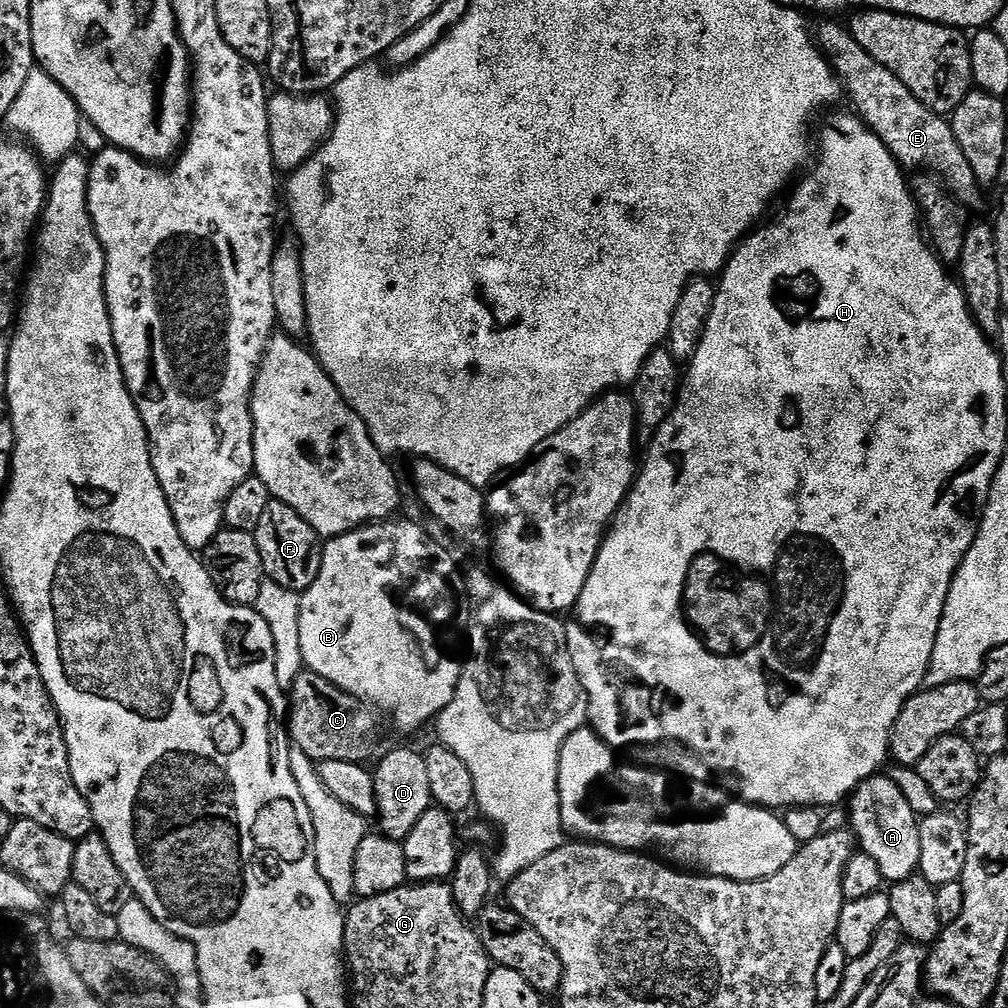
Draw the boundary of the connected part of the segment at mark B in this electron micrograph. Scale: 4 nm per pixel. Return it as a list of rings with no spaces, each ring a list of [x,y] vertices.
[[[389,518],[379,522],[364,525],[363,528],[356,528],[353,532],[347,532],[341,536],[331,537],[323,545],[322,564],[321,569],[318,570],[318,576],[314,579],[314,584],[302,593],[300,598],[300,617],[298,618],[298,634],[302,634],[302,658],[304,659],[304,666],[307,671],[318,674],[322,678],[326,678],[326,682],[330,682],[334,686],[338,686],[343,692],[348,693],[349,696],[356,696],[358,699],[367,702],[371,707],[379,710],[385,717],[386,715],[392,719],[392,724],[400,732],[416,732],[424,723],[435,721],[436,717],[440,715],[442,710],[446,710],[446,706],[450,706],[450,702],[456,693],[456,687],[460,681],[460,674],[462,671],[462,655],[460,656],[460,648],[462,652],[462,645],[466,640],[466,633],[470,628],[470,601],[468,599],[468,586],[466,583],[465,573],[460,573],[460,568],[456,565],[456,560],[423,528],[420,524],[415,524],[412,520],[400,520],[401,518]]]

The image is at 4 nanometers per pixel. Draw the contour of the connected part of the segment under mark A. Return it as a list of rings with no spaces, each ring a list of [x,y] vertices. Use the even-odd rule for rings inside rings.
[[[886,774],[867,779],[849,797],[850,823],[857,843],[878,863],[887,883],[906,881],[919,871],[921,832],[919,817],[912,810],[898,784]]]

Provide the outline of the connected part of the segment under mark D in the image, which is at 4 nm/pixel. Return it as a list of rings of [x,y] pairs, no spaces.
[[[396,748],[393,752],[382,756],[375,761],[376,768],[374,767],[372,772],[376,795],[375,819],[380,820],[378,828],[385,836],[403,842],[410,834],[410,830],[414,830],[418,818],[422,818],[422,814],[426,814],[426,810],[433,807],[430,774],[426,771],[423,751],[415,752],[412,748]]]

